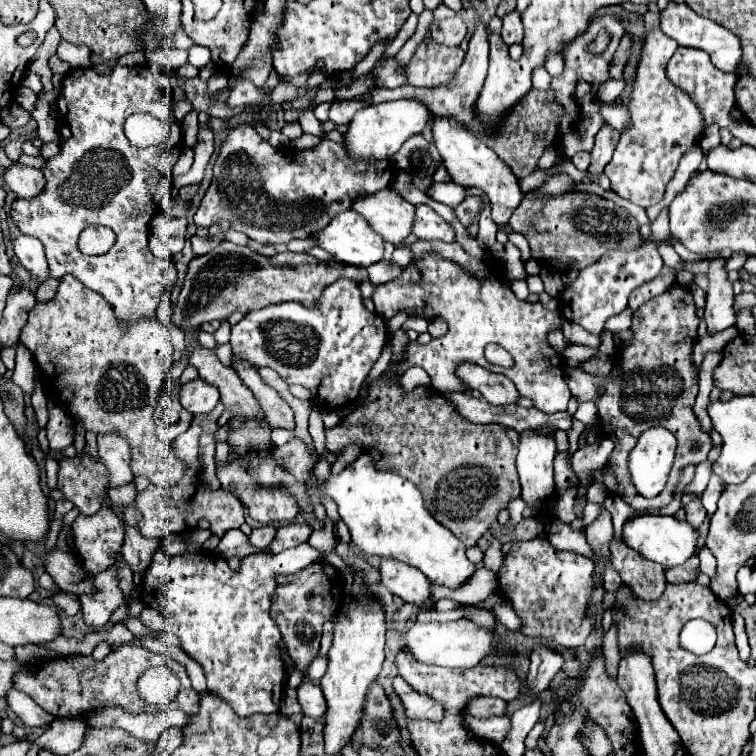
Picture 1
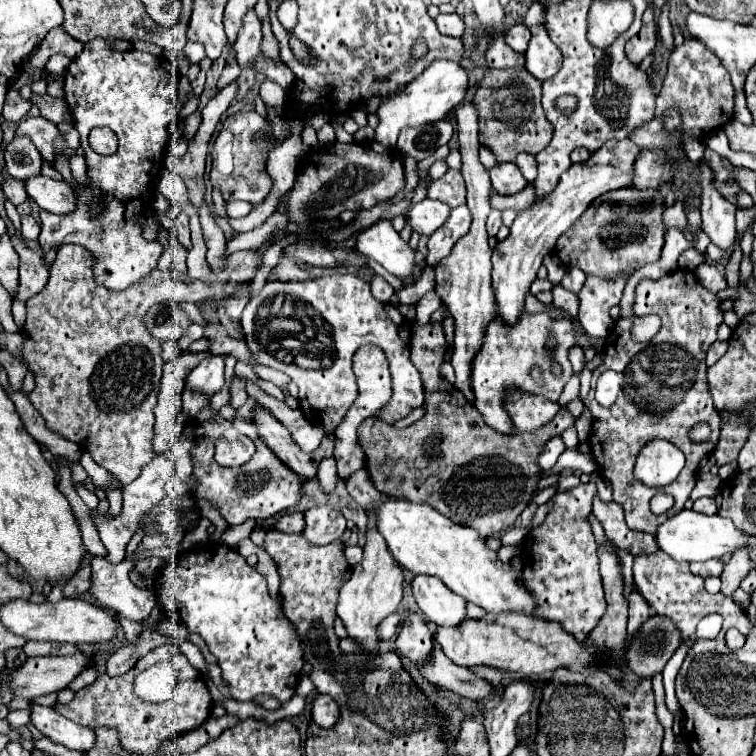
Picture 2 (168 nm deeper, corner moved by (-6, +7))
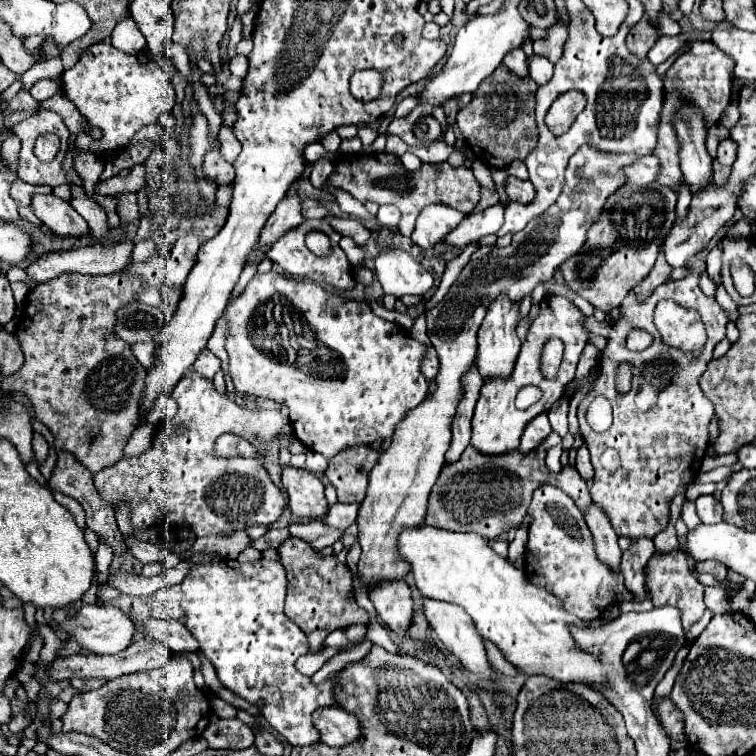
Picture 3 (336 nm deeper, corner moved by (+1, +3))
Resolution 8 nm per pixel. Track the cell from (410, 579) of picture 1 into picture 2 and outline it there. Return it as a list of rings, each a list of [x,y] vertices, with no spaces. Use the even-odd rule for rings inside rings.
[[[416,575],[412,593],[420,611],[438,627],[458,627],[466,621],[466,601],[454,595],[440,579]]]

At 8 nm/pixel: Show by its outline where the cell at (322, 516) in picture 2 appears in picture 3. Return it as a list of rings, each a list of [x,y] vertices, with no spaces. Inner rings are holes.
[[[337,503],[337,505],[329,507],[329,511],[325,513],[325,517],[321,521],[327,527],[331,527],[331,529],[345,531],[351,523],[355,523],[357,509],[359,509],[359,505],[343,505],[343,503]]]

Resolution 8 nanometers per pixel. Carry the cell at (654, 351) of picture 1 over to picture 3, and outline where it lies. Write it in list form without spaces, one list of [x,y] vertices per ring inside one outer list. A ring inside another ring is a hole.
[[[693,257],[693,273],[689,273],[685,279],[669,279],[653,289],[653,293],[645,299],[637,299],[633,289],[627,293],[619,307],[619,319],[611,325],[607,347],[601,351],[599,379],[579,403],[579,427],[595,469],[595,481],[589,493],[593,503],[609,517],[615,533],[633,541],[653,539],[667,527],[671,499],[675,497],[677,489],[689,487],[695,481],[709,447],[713,403],[703,395],[699,377],[711,361],[713,347],[725,337],[725,325],[729,323],[729,317],[713,297],[707,297],[699,289],[697,283],[703,269],[705,261]],[[661,299],[671,299],[681,307],[699,313],[707,331],[707,341],[701,353],[685,353],[661,341],[661,335],[653,325],[653,309]],[[631,327],[641,327],[653,335],[653,343],[641,353],[631,353],[625,347],[625,337]],[[623,363],[633,367],[633,387],[629,393],[619,393],[615,389],[615,375]],[[597,395],[607,397],[613,407],[613,425],[605,433],[595,433],[585,419],[587,407]]]

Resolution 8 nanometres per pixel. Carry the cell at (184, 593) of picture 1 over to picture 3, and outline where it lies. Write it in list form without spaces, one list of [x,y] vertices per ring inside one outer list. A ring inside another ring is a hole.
[[[221,559],[211,565],[193,565],[179,585],[161,589],[157,593],[153,615],[183,623],[187,631],[199,641],[201,653],[215,665],[217,677],[223,687],[247,699],[249,703],[259,703],[261,713],[269,721],[269,725],[275,727],[291,745],[313,745],[319,741],[319,733],[311,723],[311,713],[317,707],[335,705],[333,687],[339,685],[339,679],[327,677],[323,683],[313,685],[309,677],[297,673],[295,661],[299,655],[307,653],[309,645],[303,631],[285,617],[283,601],[285,569],[279,561],[257,559],[253,563],[239,563],[235,559]]]

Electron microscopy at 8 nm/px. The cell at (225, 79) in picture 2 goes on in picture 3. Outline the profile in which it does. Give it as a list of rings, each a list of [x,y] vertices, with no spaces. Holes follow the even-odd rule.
[[[236,18],[233,26],[229,30],[229,44],[227,49],[228,60],[232,59],[236,53],[236,45],[242,40],[241,32],[243,29],[243,23],[240,19]]]

